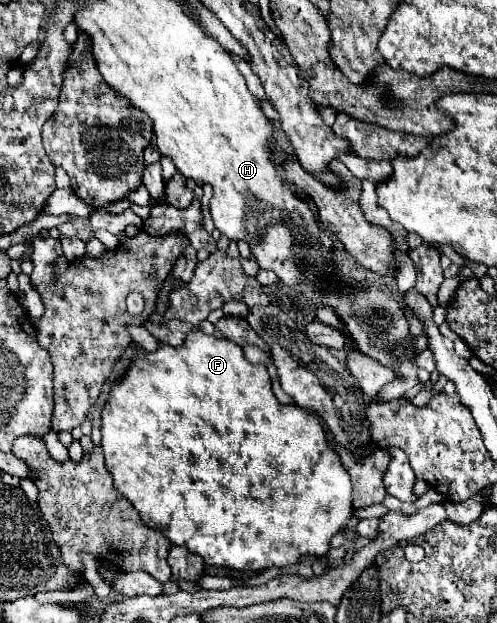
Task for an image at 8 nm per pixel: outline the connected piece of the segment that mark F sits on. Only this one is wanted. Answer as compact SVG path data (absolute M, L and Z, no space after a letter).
M199 329L187 333L183 345L173 347L159 343L157 351L141 351L125 373L113 383L109 399L101 411L101 447L105 451L105 467L113 477L113 485L119 495L123 495L141 515L141 521L167 535L173 545L183 545L191 553L201 555L205 563L217 567L229 567L233 571L265 571L269 567L287 567L299 561L303 553L325 555L329 551L331 537L347 525L353 515L351 507L351 479L341 467L335 451L329 449L325 441L325 429L321 421L311 413L295 405L281 405L273 393L271 377L263 363L255 365L245 359L239 345L207 335Z

